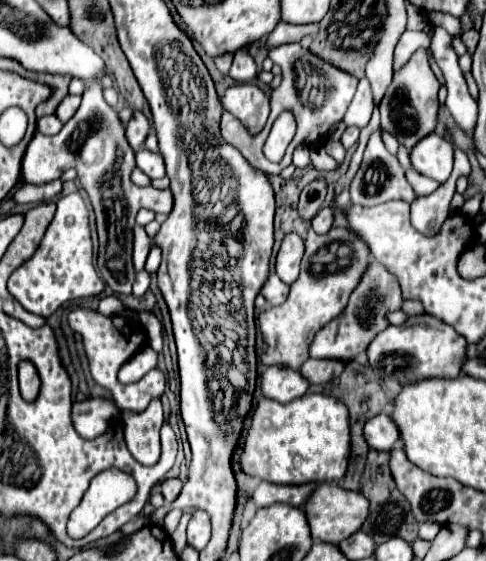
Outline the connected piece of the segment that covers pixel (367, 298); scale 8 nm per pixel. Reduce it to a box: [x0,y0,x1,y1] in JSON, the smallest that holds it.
[310,261,402,361]

